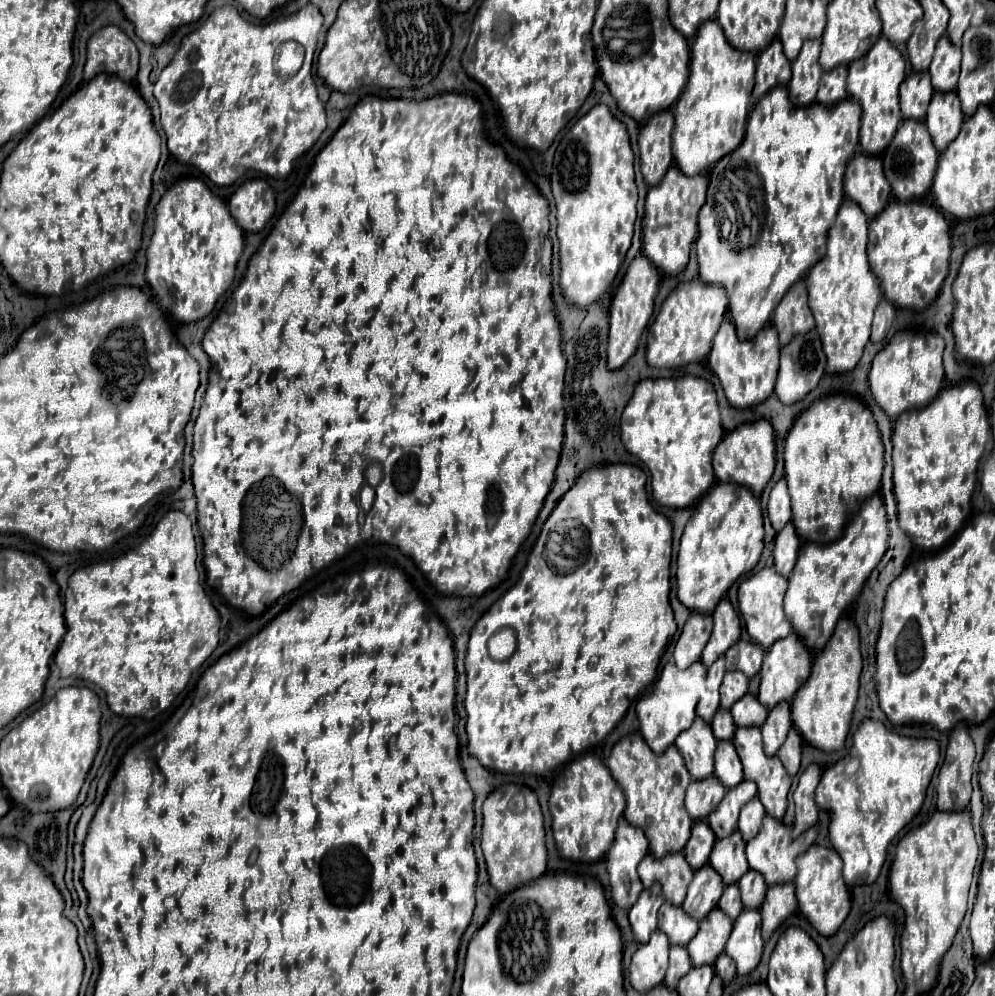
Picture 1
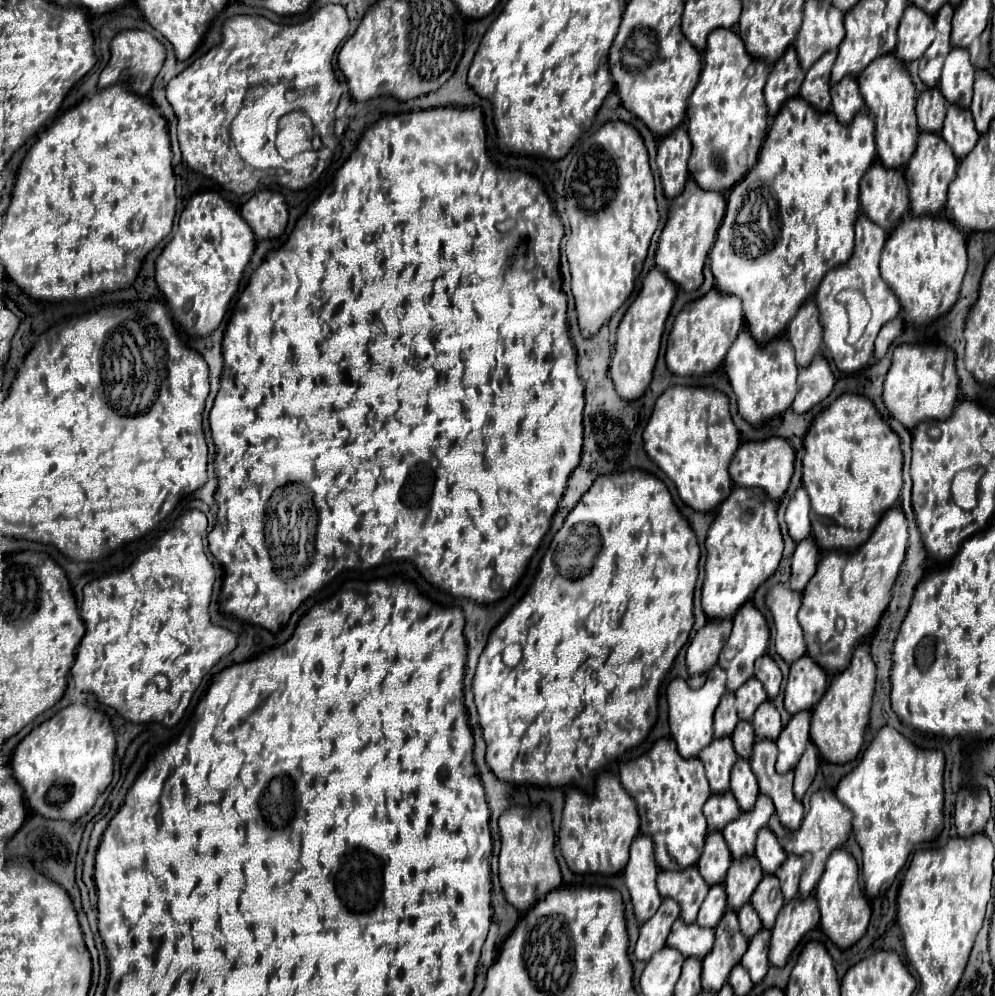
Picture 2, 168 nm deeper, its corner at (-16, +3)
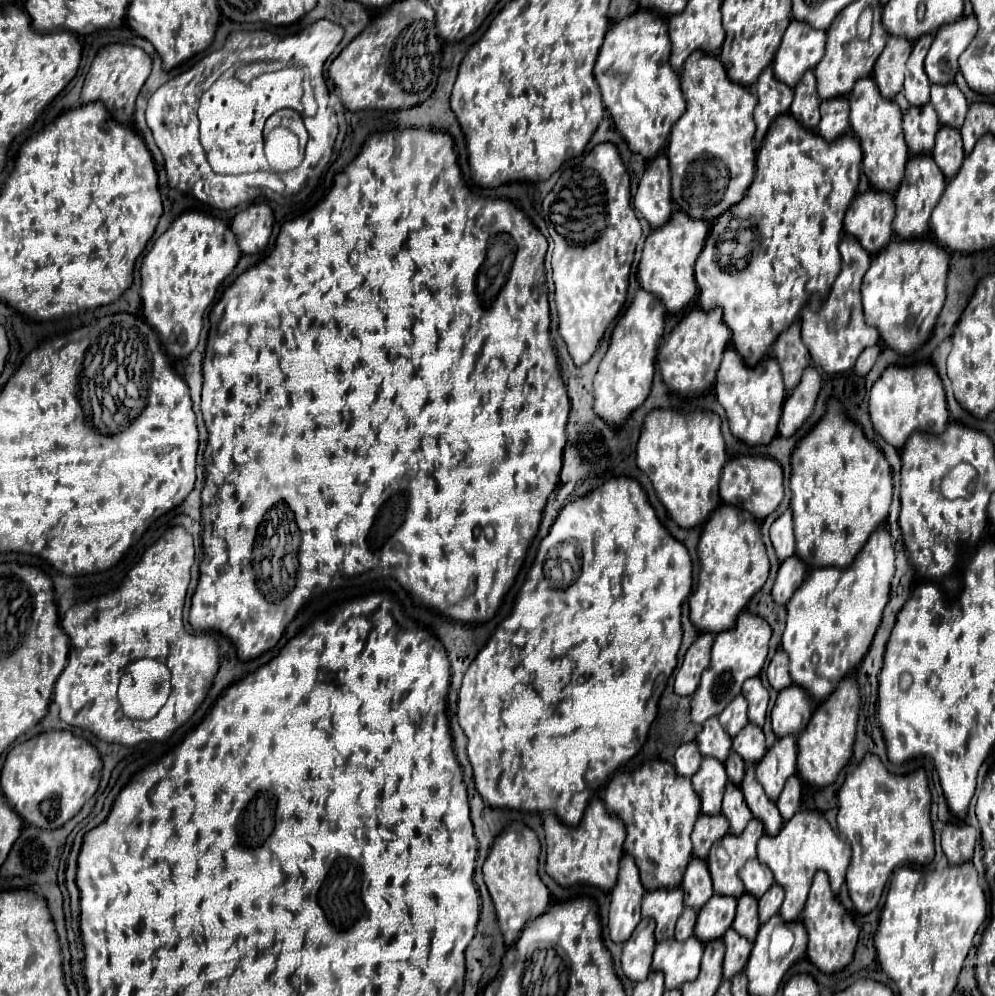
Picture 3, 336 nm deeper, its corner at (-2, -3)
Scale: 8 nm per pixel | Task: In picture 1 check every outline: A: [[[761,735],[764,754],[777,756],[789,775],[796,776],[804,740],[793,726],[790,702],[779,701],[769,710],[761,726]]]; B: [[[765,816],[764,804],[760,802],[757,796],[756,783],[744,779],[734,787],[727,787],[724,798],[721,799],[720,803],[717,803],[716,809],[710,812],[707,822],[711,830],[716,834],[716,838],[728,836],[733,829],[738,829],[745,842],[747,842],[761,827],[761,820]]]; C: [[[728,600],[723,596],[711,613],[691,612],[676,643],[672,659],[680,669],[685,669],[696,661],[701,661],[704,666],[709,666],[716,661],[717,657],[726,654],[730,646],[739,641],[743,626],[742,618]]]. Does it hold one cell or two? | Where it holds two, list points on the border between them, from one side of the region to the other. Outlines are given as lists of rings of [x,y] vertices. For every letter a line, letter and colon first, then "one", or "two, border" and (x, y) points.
A: two, border (792, 725), (783, 740), (775, 755)
B: two, border (756, 796), (752, 796), (740, 808), (737, 828)
C: two, border (711, 613), (712, 628), (709, 639), (701, 651), (701, 660)

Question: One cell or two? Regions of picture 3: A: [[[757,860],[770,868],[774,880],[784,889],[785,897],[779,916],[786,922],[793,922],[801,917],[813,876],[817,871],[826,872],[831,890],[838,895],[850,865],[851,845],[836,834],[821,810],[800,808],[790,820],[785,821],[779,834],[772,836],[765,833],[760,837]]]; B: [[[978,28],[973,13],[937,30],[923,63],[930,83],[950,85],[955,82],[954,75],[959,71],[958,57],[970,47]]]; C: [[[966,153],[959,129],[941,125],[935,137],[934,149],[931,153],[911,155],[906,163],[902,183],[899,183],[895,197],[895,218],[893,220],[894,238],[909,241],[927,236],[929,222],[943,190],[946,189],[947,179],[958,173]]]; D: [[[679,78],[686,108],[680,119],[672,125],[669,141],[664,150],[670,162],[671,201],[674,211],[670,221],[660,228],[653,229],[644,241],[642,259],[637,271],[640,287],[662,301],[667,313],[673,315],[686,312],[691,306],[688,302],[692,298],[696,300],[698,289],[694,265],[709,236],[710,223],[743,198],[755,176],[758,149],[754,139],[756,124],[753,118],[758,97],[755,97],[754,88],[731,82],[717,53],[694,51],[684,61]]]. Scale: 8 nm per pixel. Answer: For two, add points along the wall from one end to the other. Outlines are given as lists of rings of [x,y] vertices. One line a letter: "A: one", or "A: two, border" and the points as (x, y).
A: one
B: one
C: two, border (931, 153), (930, 156), (937, 165), (937, 168), (947, 178)
D: two, border (674, 210), (679, 208), (692, 217), (702, 218), (709, 224)

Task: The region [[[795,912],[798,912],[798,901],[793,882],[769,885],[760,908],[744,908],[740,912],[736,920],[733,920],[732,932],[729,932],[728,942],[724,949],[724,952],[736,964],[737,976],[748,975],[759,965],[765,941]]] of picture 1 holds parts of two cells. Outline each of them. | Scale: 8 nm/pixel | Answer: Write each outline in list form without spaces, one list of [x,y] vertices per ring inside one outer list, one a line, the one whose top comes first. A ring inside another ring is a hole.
[[[787,882],[769,885],[759,911],[761,913],[761,933],[763,940],[766,941],[774,933],[774,930],[790,915],[798,912],[794,883]]]
[[[744,908],[733,920],[724,949],[736,964],[737,976],[748,975],[759,965],[764,943],[759,908]]]

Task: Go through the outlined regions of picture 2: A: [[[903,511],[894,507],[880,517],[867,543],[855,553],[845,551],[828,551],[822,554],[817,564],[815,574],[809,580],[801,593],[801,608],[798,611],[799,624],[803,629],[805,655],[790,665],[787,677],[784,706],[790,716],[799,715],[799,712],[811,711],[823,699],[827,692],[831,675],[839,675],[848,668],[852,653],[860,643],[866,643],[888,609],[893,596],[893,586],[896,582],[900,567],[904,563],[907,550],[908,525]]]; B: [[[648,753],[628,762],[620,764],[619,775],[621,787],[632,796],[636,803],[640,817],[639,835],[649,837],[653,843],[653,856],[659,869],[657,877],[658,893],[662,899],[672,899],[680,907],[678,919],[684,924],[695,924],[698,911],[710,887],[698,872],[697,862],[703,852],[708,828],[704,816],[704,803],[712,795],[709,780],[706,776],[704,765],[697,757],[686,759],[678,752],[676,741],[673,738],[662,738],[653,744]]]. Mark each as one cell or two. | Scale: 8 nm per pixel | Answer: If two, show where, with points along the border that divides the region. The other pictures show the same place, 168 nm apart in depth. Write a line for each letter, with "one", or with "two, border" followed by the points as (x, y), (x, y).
A: two, border (805, 655), (817, 665), (829, 676)
B: two, border (696, 865), (694, 864), (679, 870), (659, 871)

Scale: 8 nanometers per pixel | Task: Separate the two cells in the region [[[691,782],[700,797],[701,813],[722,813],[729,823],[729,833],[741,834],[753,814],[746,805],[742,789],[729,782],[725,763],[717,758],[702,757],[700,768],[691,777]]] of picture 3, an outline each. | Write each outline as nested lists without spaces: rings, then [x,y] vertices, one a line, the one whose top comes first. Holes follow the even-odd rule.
[[[702,757],[700,768],[691,777],[696,794],[700,797],[701,813],[721,814],[721,804],[729,778],[725,763],[713,757]]]
[[[728,781],[727,783],[723,794],[721,813],[729,823],[730,834],[741,834],[748,822],[752,820],[753,814],[746,805],[742,789],[735,786],[733,782]]]

